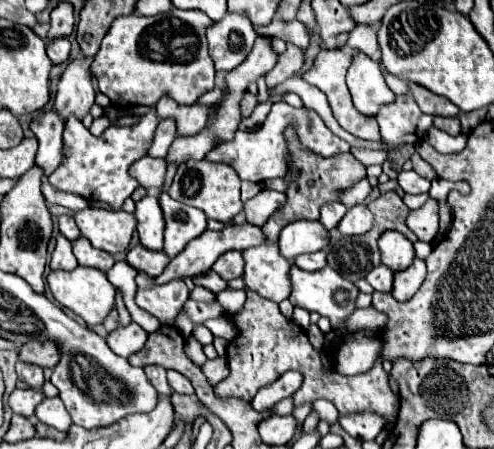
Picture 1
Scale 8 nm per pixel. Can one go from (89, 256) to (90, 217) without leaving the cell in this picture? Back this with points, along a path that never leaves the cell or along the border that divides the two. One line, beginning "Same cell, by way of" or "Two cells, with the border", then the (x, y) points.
Two cells, with the border (82, 235), (95, 248), (113, 255)

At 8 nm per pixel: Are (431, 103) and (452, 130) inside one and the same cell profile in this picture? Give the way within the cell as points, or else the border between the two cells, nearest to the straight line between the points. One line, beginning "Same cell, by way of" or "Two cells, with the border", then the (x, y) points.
Two cells, with the border (434, 117), (458, 117)

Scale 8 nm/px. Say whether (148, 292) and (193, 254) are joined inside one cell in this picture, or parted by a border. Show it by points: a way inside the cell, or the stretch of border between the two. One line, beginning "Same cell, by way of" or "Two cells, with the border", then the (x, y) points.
Two cells, with the border (154, 279), (154, 283), (156, 285), (168, 284), (169, 282), (172, 282), (176, 279), (185, 280)

